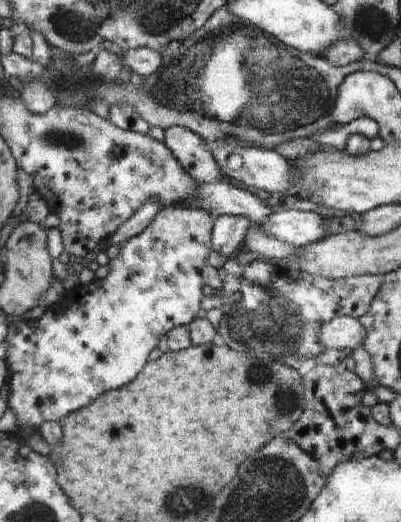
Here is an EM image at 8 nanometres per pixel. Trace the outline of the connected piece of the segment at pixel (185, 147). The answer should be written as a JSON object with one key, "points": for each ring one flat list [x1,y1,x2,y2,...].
{"points":[[168,127,164,131,165,144,181,164,201,183,216,183,224,179,221,168,208,150,206,141,184,127]]}

